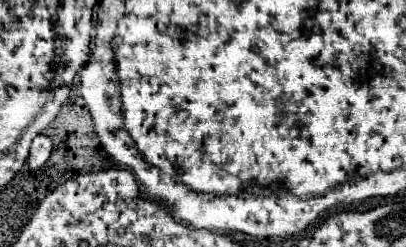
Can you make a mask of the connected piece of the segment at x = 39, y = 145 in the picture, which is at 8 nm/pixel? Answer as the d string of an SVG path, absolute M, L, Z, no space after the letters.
M44 134L36 136L32 140L32 146L30 146L30 156L28 156L28 168L30 170L38 170L46 164L46 160L50 158L50 152L52 152L52 140Z

